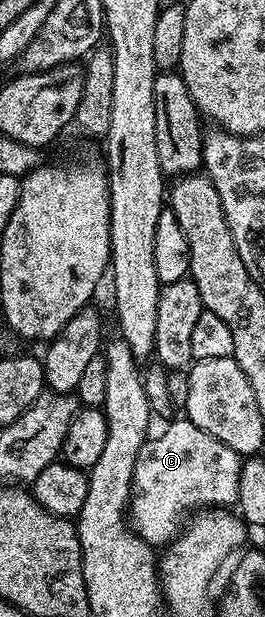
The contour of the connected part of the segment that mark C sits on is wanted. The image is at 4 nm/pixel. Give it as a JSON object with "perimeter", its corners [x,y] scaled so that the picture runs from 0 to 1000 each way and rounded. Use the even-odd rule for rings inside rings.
{"perimeter":[[[709,677],[672,679],[638,684],[592,712],[562,710],[536,721],[506,754],[491,810],[498,859],[589,890],[679,865],[713,831],[792,822],[860,825],[898,806],[913,739],[868,728],[868,721],[823,715],[823,708],[792,708],[792,702],[747,695]]]}

